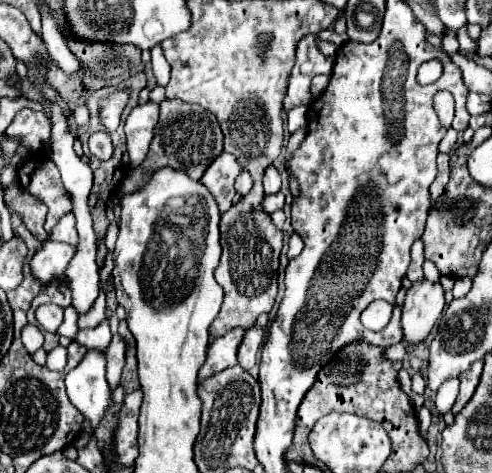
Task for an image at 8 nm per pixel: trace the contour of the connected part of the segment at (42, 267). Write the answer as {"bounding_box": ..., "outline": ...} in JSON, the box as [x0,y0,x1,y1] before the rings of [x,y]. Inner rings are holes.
{"bounding_box":[30,240,74,284],"outline":[[[48,240],[30,260],[32,274],[40,278],[42,284],[48,284],[56,280],[56,276],[62,276],[70,258],[74,256],[74,246],[66,242],[52,242]]]}

